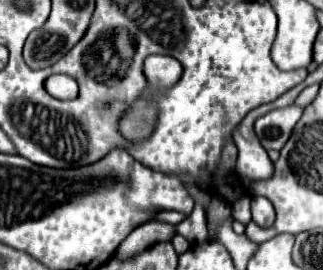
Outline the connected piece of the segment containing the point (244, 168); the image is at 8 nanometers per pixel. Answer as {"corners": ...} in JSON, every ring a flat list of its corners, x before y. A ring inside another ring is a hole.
{"corners":[[260,109,250,111,242,123,236,125,232,139,238,147,238,163,236,163,236,173,248,177,250,181,258,181,258,179,266,179,272,175,274,167,272,161,266,153,264,147,260,147,260,141,256,139,254,133,254,121,260,117]]}

